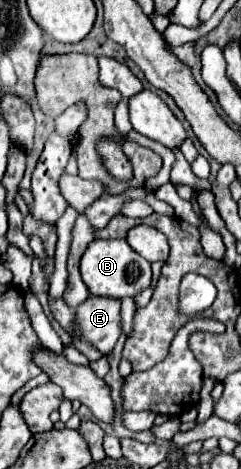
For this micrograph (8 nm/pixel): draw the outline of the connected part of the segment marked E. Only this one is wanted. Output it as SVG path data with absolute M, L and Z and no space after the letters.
M88 296L78 306L76 332L80 338L94 344L102 354L110 354L122 334L120 300Z

